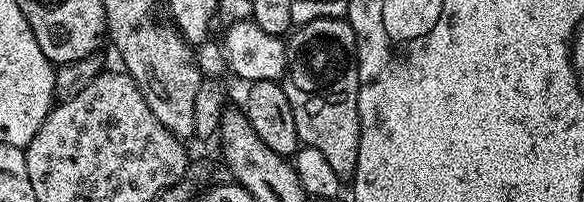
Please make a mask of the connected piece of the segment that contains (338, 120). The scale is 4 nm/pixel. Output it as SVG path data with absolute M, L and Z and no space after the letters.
M339 17L315 19L315 23L296 26L288 34L285 53L289 56L289 63L285 67L283 84L287 99L291 103L291 111L295 115L298 142L302 146L310 145L315 147L315 151L320 151L327 159L327 164L334 169L335 175L343 179L352 178L355 163L359 163L359 135L361 134L361 120L357 106L359 71L355 31L349 26L348 20Z

